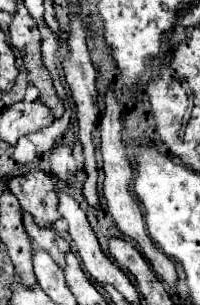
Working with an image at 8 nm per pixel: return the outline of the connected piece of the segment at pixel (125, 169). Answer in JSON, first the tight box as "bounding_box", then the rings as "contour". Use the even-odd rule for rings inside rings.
{"bounding_box":[101,92,177,286],"contour":[[[107,92],[107,100],[105,100],[107,108],[105,108],[105,116],[101,120],[101,158],[103,158],[103,172],[105,172],[105,182],[103,182],[103,196],[105,196],[105,202],[107,202],[107,212],[113,216],[113,222],[117,224],[117,228],[129,236],[135,244],[139,244],[141,248],[141,254],[147,258],[147,262],[153,266],[153,270],[161,276],[163,282],[167,282],[169,286],[175,286],[177,282],[177,272],[175,272],[175,264],[173,260],[169,260],[163,252],[159,252],[149,234],[147,234],[147,226],[145,226],[145,220],[141,216],[141,210],[139,210],[139,204],[135,202],[131,190],[129,190],[129,182],[131,182],[131,162],[129,162],[129,152],[127,152],[127,146],[123,142],[123,134],[121,134],[121,108],[115,100],[115,96],[111,92]]]}

